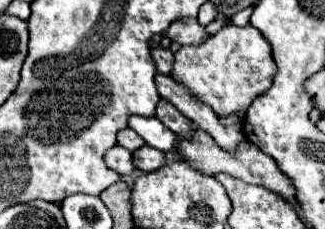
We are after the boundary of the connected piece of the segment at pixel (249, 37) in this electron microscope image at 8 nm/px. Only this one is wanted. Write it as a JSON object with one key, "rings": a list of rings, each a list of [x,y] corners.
{"rings":[[[225,25],[219,33],[205,39],[201,45],[183,45],[177,51],[173,77],[177,83],[189,87],[203,103],[223,117],[239,111],[247,111],[257,95],[263,95],[277,73],[271,45],[255,27]]]}

